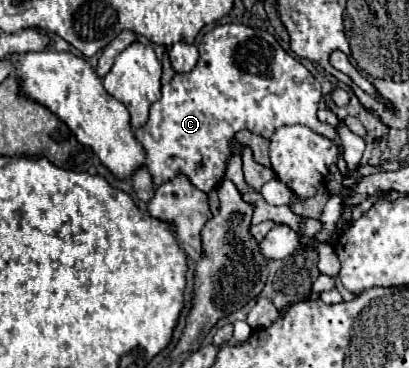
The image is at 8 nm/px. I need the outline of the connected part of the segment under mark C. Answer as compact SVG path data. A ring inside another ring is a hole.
M220 24L202 36L200 42L200 60L198 66L188 74L176 74L170 84L162 86L162 98L150 106L150 118L146 126L138 128L136 140L146 148L146 168L154 178L156 186L162 186L176 176L184 174L198 190L210 192L220 186L226 174L228 160L232 156L230 142L240 130L250 130L254 134L270 138L276 128L286 124L302 124L314 130L320 136L332 140L338 150L338 170L342 176L348 174L348 164L344 160L344 148L336 128L326 122L320 122L316 112L322 98L320 82L286 50L278 44L278 40L266 30L254 30L242 24Z

